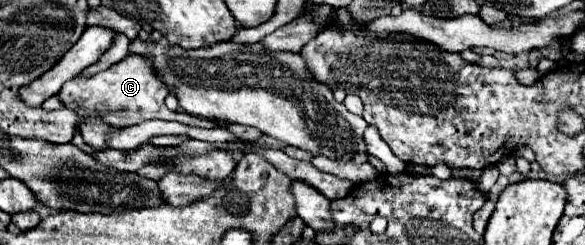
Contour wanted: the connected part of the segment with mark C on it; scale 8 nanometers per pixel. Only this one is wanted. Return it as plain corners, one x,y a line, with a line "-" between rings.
128,55
120,63
112,65
110,69
106,69
94,77
78,75
78,77
70,79
68,83
64,83
62,89
58,91
58,95
66,107
74,109
80,115
100,117
102,121
106,121
108,125
114,125
114,127
128,127
128,125
142,123
146,119
180,121
186,125
206,129
220,127
218,121
212,123
210,119
194,117
188,113
180,113
179,115
178,112
166,109
164,97
167,97
168,94
169,89
160,79
156,67
152,65
152,61
148,57
142,57
142,55

